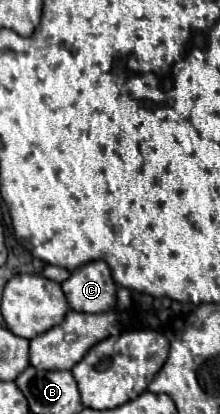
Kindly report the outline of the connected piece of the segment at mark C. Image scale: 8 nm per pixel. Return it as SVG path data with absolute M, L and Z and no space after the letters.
M91 261L87 265L77 267L71 271L71 277L61 283L63 293L71 305L71 309L81 311L81 313L103 313L115 307L115 295L117 295L117 285L113 283L111 271L105 261Z

